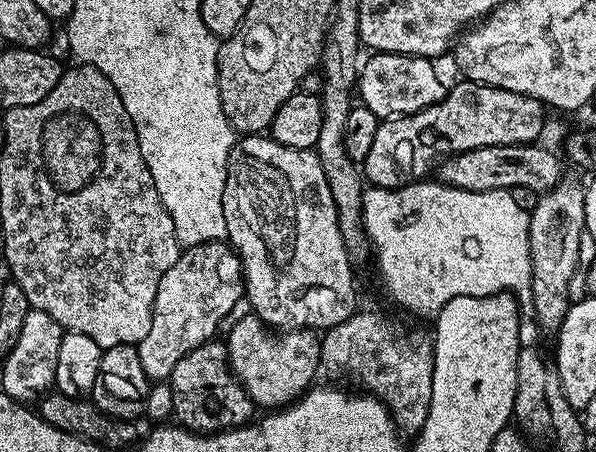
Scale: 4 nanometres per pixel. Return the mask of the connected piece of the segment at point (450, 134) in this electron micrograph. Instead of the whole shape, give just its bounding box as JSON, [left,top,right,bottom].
[362,78,546,188]

